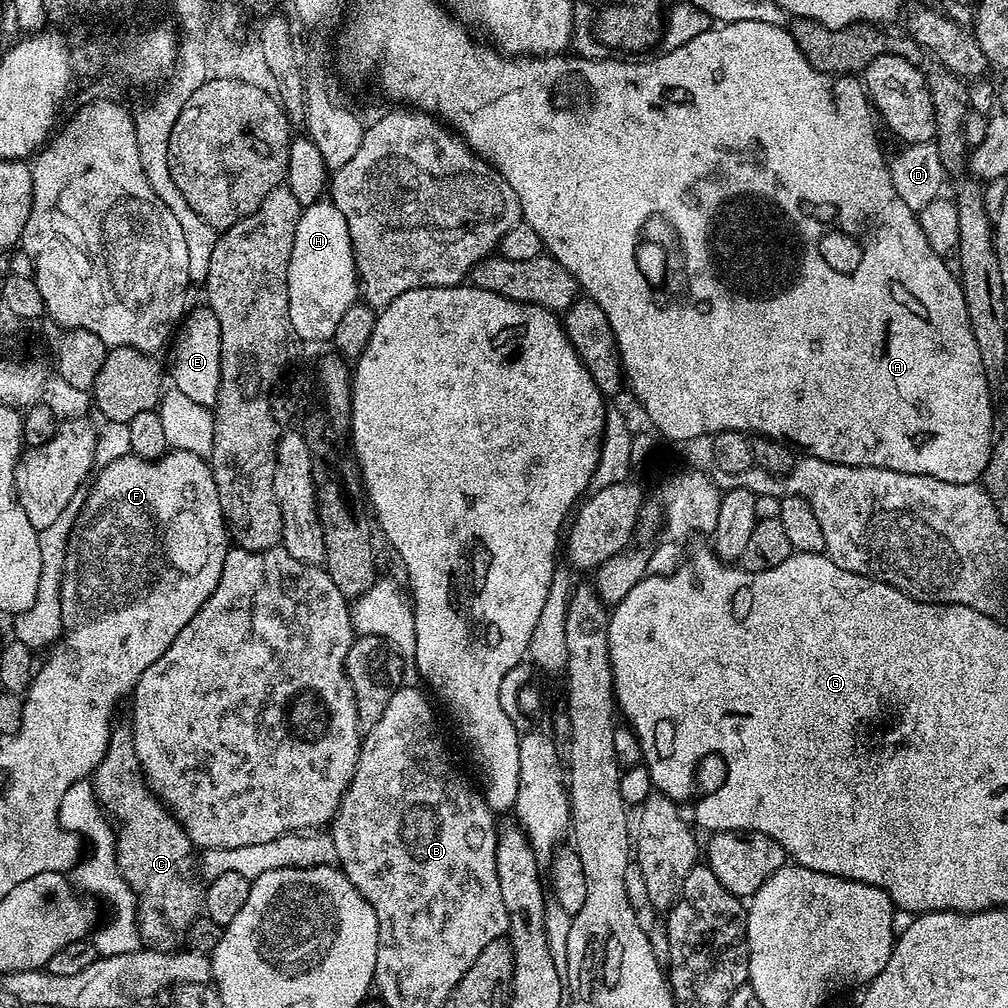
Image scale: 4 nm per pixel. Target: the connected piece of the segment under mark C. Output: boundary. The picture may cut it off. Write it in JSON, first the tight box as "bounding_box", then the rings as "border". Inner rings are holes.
{"bounding_box":[90,723,202,952],"border":[[[117,723],[112,730],[112,737],[106,746],[102,762],[98,762],[95,772],[90,777],[92,789],[96,791],[96,800],[101,808],[114,821],[116,832],[116,865],[120,876],[136,894],[136,925],[140,939],[149,948],[160,952],[175,952],[185,943],[188,928],[202,912],[202,888],[188,877],[188,859],[194,856],[194,845],[182,830],[171,812],[165,808],[159,796],[148,787],[144,772],[134,750],[134,738],[127,723]]]}

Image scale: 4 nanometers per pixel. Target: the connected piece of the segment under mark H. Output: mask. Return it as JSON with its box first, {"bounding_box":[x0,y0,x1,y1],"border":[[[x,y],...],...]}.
{"bounding_box":[287,199,359,343],"border":[[[318,199],[301,211],[287,264],[287,301],[297,339],[303,343],[331,341],[339,319],[357,303],[359,296],[356,259],[346,220],[331,199]]]}

